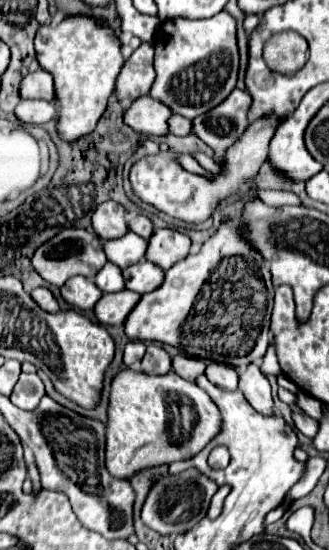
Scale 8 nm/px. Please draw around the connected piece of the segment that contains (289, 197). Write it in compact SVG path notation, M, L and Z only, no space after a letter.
M254 188L254 191L268 205L276 205L276 207L280 207L280 205L302 205L300 197L292 191L272 191L272 189L262 190L257 188Z

